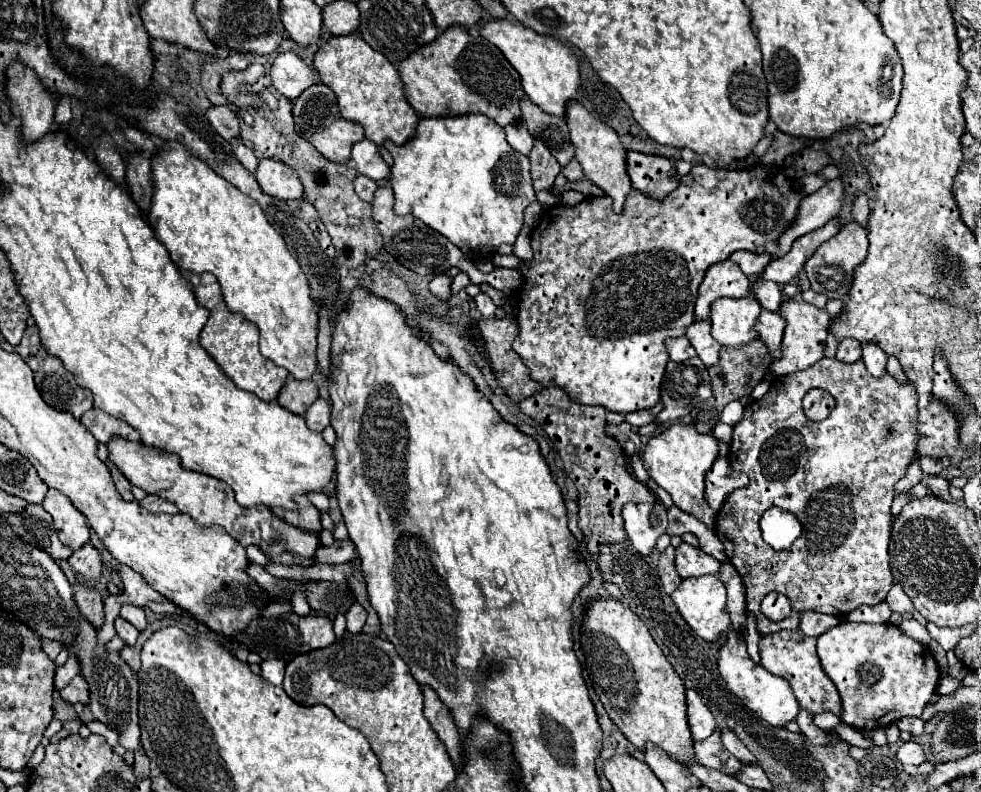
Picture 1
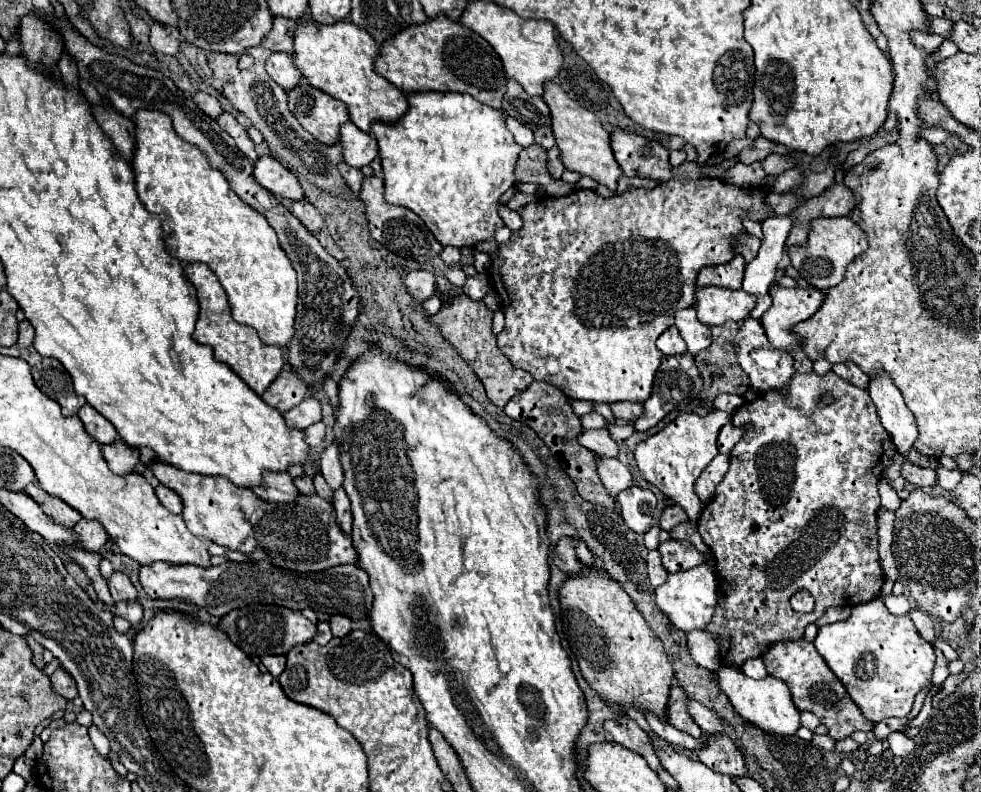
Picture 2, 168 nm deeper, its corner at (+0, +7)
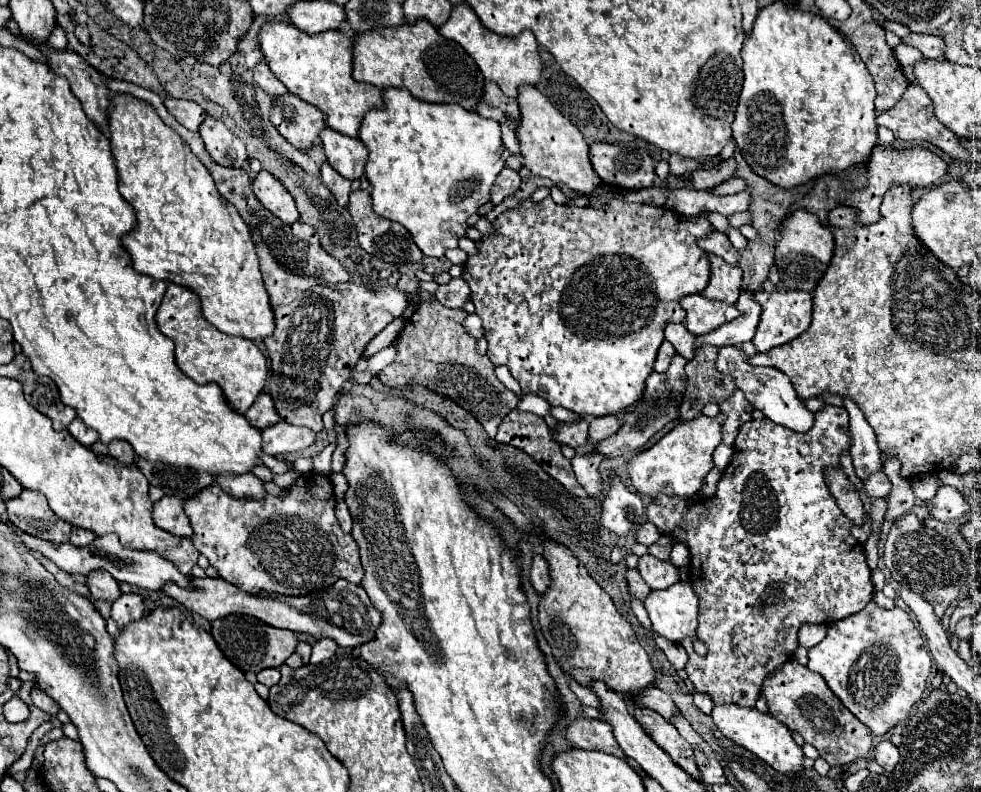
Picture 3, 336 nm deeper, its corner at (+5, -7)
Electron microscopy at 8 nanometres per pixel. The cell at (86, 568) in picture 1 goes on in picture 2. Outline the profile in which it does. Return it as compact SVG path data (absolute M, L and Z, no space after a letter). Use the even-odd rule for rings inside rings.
M82 518L76 526L74 526L76 534L80 536L82 540L82 546L88 550L88 552L98 552L106 542L108 542L108 532L94 520L86 520Z

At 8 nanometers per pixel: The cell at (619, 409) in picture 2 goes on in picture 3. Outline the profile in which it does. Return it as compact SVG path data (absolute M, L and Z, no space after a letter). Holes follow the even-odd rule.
M601 416L601 418L587 418L589 420L589 436L591 442L601 442L611 434L619 432L621 422L617 416Z

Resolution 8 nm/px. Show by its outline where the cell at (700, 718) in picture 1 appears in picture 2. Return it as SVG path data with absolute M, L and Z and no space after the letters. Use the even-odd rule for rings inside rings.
M672 686L670 698L668 698L668 708L666 708L668 722L670 722L674 728L690 734L692 738L700 738L700 736L702 736L702 730L700 730L700 726L692 720L692 716L686 712L684 698L686 698L686 692L684 692L680 686Z

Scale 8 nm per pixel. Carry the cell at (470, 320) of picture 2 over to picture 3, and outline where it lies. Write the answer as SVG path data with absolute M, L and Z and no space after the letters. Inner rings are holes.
M421 302L397 338L395 362L381 370L379 378L389 388L405 390L411 382L417 382L453 398L483 424L491 438L495 438L497 426L521 398L497 380L489 356L477 352L477 338L463 328L467 316L469 314L463 308L453 310L439 306L439 302Z

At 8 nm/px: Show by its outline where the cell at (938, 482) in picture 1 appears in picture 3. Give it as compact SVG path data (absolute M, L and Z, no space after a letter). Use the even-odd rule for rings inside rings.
M875 472L869 480L863 482L863 486L865 486L865 492L869 494L869 498L887 496L891 492L891 482L889 482L887 474L883 474L883 472Z

